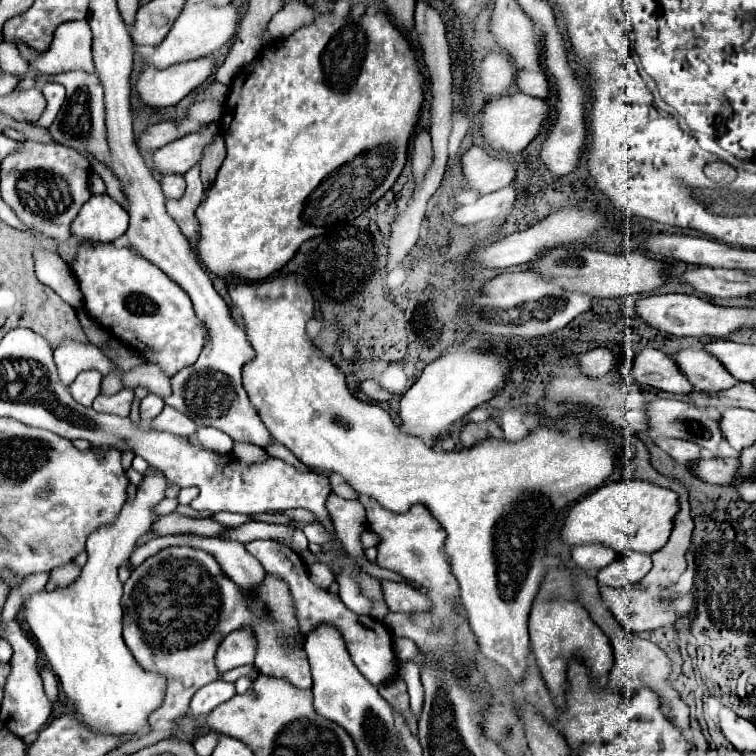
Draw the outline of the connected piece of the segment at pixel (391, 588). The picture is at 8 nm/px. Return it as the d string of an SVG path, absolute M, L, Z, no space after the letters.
M383 580L383 594L385 602L389 606L389 612L403 612L403 614L415 614L415 612L431 612L433 604L429 604L427 594L419 592L417 588L401 582L389 582Z

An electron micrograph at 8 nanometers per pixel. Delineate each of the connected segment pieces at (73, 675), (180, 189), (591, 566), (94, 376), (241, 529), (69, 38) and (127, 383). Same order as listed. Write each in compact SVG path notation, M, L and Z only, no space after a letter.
M163 474L155 476L145 476L143 484L139 486L135 498L129 498L119 512L117 520L109 526L99 528L93 532L87 540L87 552L89 560L81 570L81 576L67 588L63 590L43 590L35 596L31 596L25 606L25 618L37 638L39 648L43 650L47 662L51 664L53 672L61 680L61 688L69 702L75 706L79 720L97 734L111 734L119 738L133 738L133 736L143 736L149 732L149 714L155 712L163 704L163 684L165 678L157 672L147 672L143 670L129 648L125 646L121 638L121 594L123 594L123 584L117 578L117 570L129 562L129 556L135 548L135 542L149 532L155 514L151 508L165 498L165 488L167 488L167 478Z
M175 174L161 176L159 184L161 184L161 190L163 190L165 198L177 200L177 198L181 198L185 194L185 180L183 180L183 176L175 176Z
M585 544L585 546L571 548L571 558L573 558L573 562L575 562L577 568L581 568L585 572L597 572L597 570L605 568L607 564L611 564L617 556L607 546Z
M93 370L81 372L75 378L75 382L69 386L71 396L83 406L91 406L95 396L101 392L101 378L103 378L101 372L93 372Z
M245 522L237 528L227 528L219 534L219 538L235 540L241 544L247 544L255 538L275 538L275 540L283 540L287 546L291 546L291 536L293 536L291 528L279 524L265 524L265 522Z
M87 20L65 22L55 30L51 48L47 52L33 52L27 44L17 44L23 60L41 74L55 76L61 72L83 70L93 72L91 60L91 28Z
M153 364L135 366L135 368L127 370L127 372L121 372L119 378L123 382L123 388L129 388L129 390L135 390L135 388L143 386L147 392L157 394L161 398L171 394L169 378L157 366L153 366Z

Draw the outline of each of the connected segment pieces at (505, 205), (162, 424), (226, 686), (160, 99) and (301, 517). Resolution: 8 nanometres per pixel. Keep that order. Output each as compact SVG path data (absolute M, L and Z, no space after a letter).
M507 186L493 194L481 196L477 202L473 202L469 206L463 206L463 208L451 212L447 220L453 224L459 224L459 226L475 224L481 220L495 220L495 218L501 218L513 206L513 202L515 202L513 186Z
M165 406L163 412L151 422L153 428L161 432L171 432L171 434L181 434L181 436L193 436L197 430L197 424L189 420L185 414L177 412L171 406Z
M215 680L207 686L203 686L201 690L197 690L197 694L191 698L189 710L195 718L199 716L207 716L213 708L217 708L219 704L227 702L231 696L235 694L235 686L231 682L225 680Z
M205 56L193 62L175 64L167 70L143 70L137 80L137 94L141 106L149 108L167 108L175 106L189 92L199 88L209 74L213 72L215 58Z
M293 510L293 512L271 512L271 514L285 514L289 520L295 520L295 522L301 522L301 524L309 524L309 522L315 522L315 516L311 512L305 512L305 510Z

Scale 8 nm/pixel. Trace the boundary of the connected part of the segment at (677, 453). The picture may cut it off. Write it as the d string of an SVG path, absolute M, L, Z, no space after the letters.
M659 438L655 444L667 452L671 458L675 458L677 464L689 464L699 458L699 446L689 440L675 440L675 438Z

